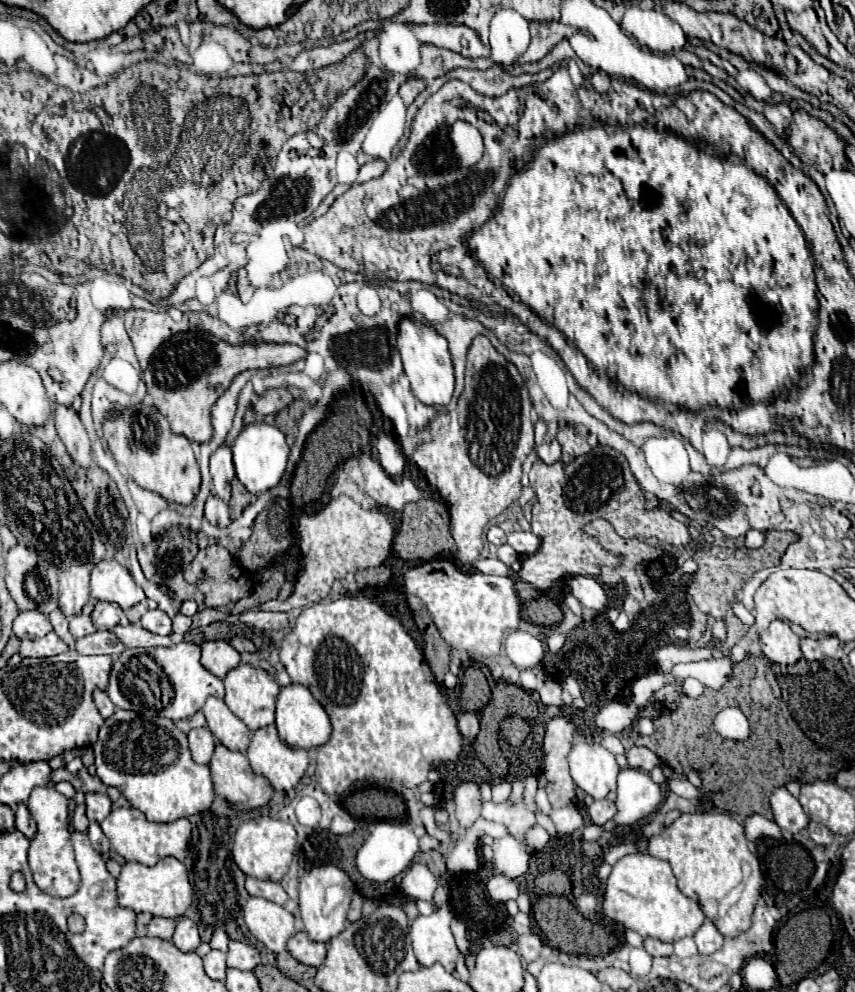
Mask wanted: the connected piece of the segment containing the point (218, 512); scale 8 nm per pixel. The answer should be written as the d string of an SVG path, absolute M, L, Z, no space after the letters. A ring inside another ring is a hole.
M216 494L208 496L206 508L204 508L204 516L206 516L206 520L210 524L216 524L216 526L228 526L230 524L228 504L224 500L220 500Z

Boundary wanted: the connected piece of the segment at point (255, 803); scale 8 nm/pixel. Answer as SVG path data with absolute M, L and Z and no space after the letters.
M220 742L210 760L210 772L216 794L230 804L260 808L272 798L272 786L264 776L252 772L246 754L232 752Z

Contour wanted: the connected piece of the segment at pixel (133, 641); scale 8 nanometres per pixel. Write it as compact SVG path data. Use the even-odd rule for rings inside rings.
M140 624L116 626L112 632L120 638L120 642L122 642L126 648L134 648L134 646L150 648L150 646L170 646L170 644L172 644L170 636L160 636L160 634L148 632L148 630L142 628Z

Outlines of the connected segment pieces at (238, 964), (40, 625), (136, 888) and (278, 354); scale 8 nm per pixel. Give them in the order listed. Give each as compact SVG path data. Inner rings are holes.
M230 940L230 950L228 950L228 966L230 968L254 970L258 964L260 964L260 954L256 948L252 948L246 942Z
M36 610L20 612L18 618L14 620L14 634L20 640L44 638L48 632L52 632L52 624L48 616L44 616L42 612L36 612Z
M176 858L158 860L156 866L148 868L140 862L126 862L118 876L118 904L132 908L134 912L150 912L152 916L178 918L182 916L193 900L193 887L190 886L188 870Z
M186 330L168 338L150 358L144 370L144 384L154 398L154 406L164 412L172 432L186 436L194 442L208 442L212 436L210 408L230 388L234 376L244 370L286 366L306 356L306 350L296 344L276 342L244 342L228 344L210 332Z

